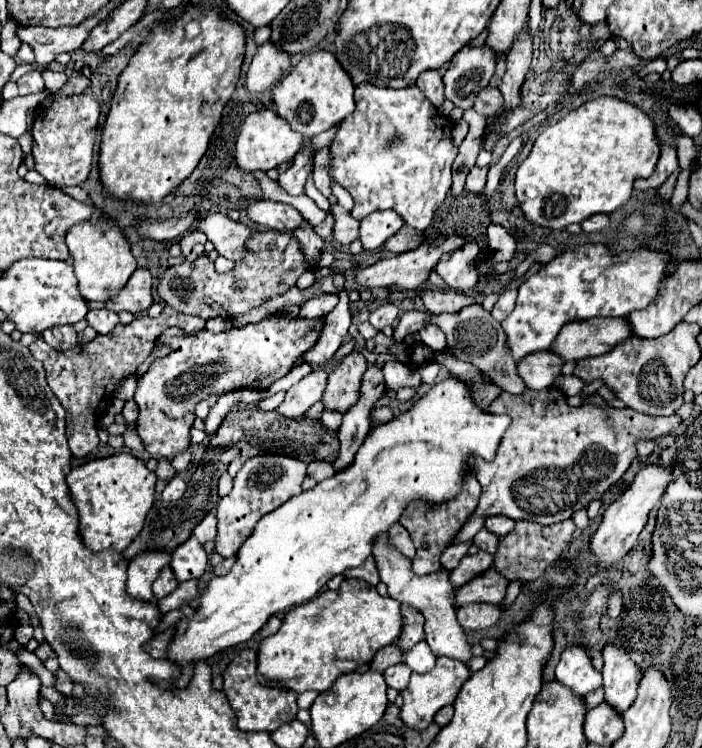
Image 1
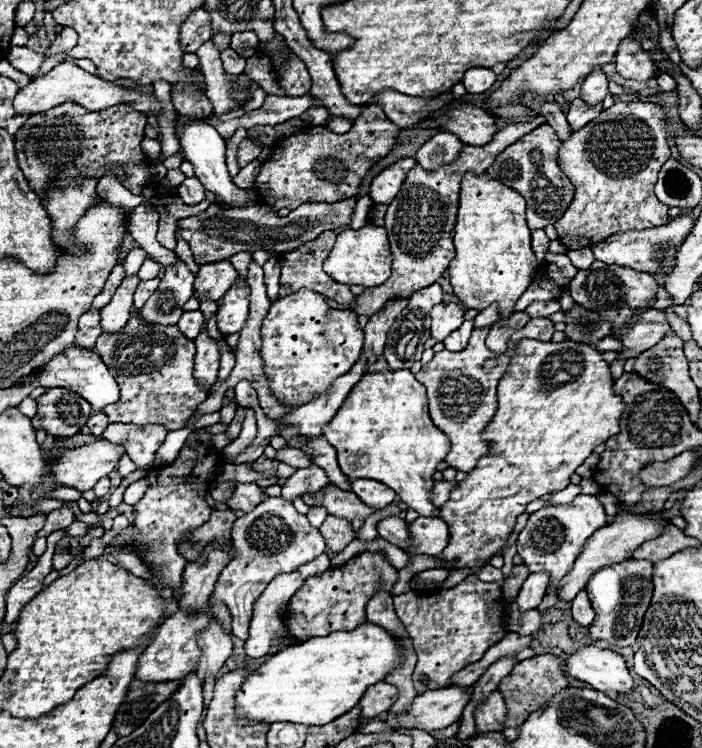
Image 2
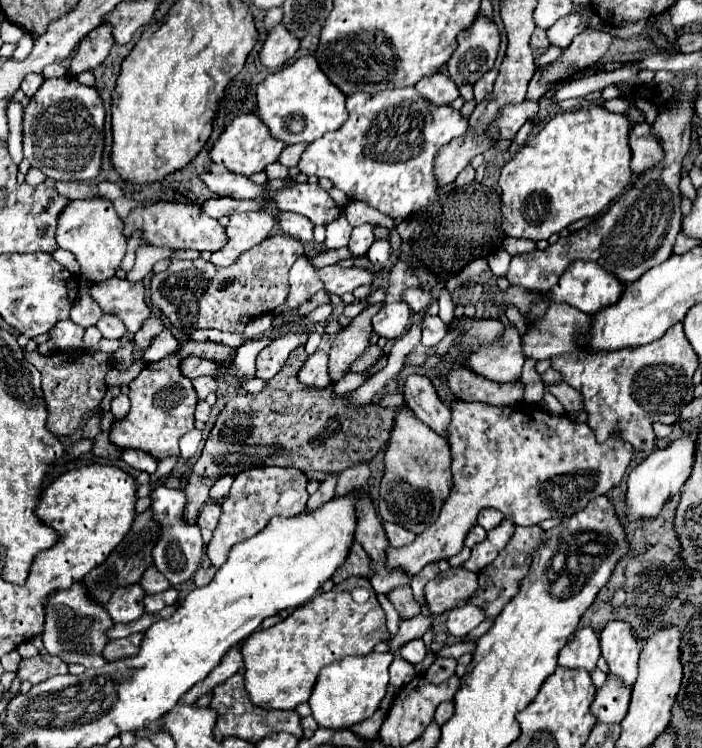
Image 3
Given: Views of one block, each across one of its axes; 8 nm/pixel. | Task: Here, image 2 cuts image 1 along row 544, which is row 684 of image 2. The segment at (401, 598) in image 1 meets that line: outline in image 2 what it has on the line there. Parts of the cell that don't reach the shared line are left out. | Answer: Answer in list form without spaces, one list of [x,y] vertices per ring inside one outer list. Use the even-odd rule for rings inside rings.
[[[376,682],[376,686],[370,686],[364,698],[360,700],[362,722],[386,712],[392,706],[392,702],[396,702],[396,694],[398,694],[396,686],[386,684],[386,682]]]

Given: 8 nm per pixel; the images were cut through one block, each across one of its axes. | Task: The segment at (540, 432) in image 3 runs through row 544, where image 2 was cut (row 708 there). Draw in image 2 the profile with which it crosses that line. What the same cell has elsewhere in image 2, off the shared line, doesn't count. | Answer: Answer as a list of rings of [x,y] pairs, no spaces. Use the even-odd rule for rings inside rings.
[[[448,686],[444,690],[428,690],[418,694],[412,706],[404,714],[394,714],[388,710],[386,724],[396,728],[418,728],[418,730],[442,730],[456,720],[460,720],[464,706],[468,704],[466,688]]]

